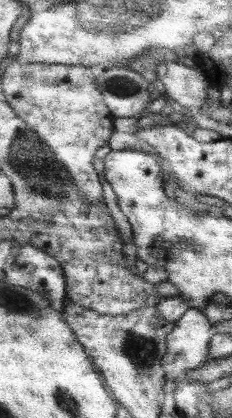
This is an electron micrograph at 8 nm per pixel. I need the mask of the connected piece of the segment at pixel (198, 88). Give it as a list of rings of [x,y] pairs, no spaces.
[[[180,61],[161,63],[158,79],[164,84],[166,94],[177,101],[186,114],[201,111],[208,102],[210,81],[198,64],[191,68]]]

